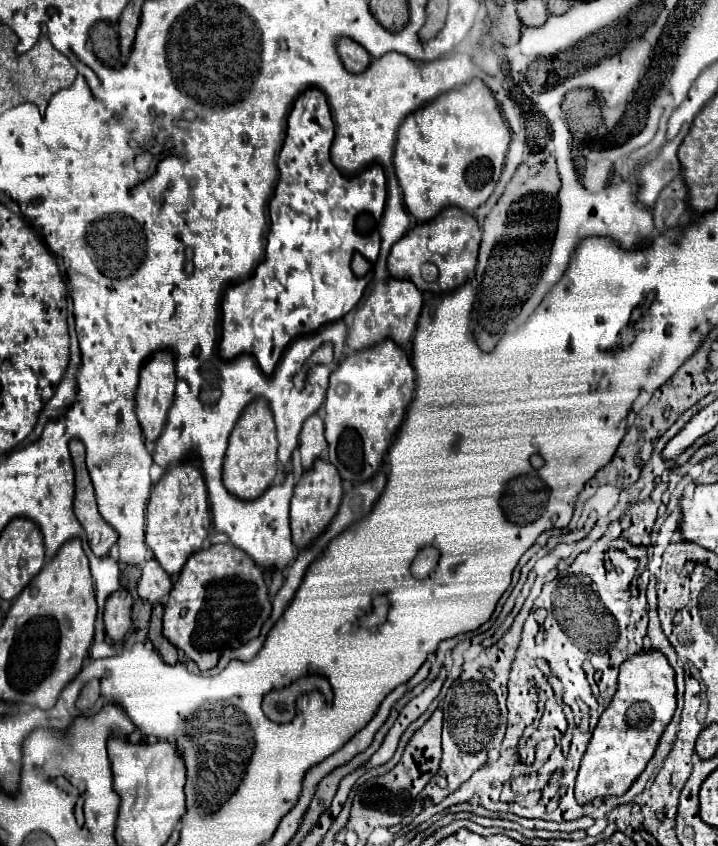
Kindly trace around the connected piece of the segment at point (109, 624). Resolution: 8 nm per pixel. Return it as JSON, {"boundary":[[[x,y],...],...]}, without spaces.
{"boundary":[[[119,588],[117,592],[113,592],[107,598],[103,620],[105,620],[105,634],[109,636],[109,640],[113,644],[121,642],[133,630],[133,626],[131,626],[131,606],[133,606],[133,598],[123,588]]]}

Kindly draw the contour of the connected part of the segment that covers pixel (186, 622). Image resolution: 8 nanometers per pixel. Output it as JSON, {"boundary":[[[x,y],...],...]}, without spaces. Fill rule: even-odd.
{"boundary":[[[215,544],[195,552],[183,566],[165,604],[163,636],[205,672],[217,666],[221,652],[227,646],[257,638],[269,616],[271,600],[263,570],[233,544]],[[213,580],[215,584],[221,584],[215,586],[215,606],[205,606],[207,588]]]}

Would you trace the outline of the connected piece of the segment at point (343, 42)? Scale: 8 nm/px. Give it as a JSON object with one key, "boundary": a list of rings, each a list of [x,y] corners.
{"boundary":[[[339,38],[337,52],[339,52],[339,56],[349,72],[363,72],[371,64],[371,54],[353,40]]]}

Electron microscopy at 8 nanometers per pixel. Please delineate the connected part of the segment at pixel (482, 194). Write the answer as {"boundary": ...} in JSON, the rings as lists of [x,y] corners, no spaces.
{"boundary":[[[477,78],[457,90],[445,92],[431,104],[419,108],[419,112],[407,116],[397,132],[393,164],[399,186],[403,188],[403,200],[409,214],[419,222],[427,222],[447,206],[463,208],[465,212],[473,212],[475,208],[479,208],[491,196],[499,180],[509,140],[511,132],[507,124],[503,124],[503,116],[499,112],[499,106],[495,104],[495,98],[491,96],[491,90]]]}

